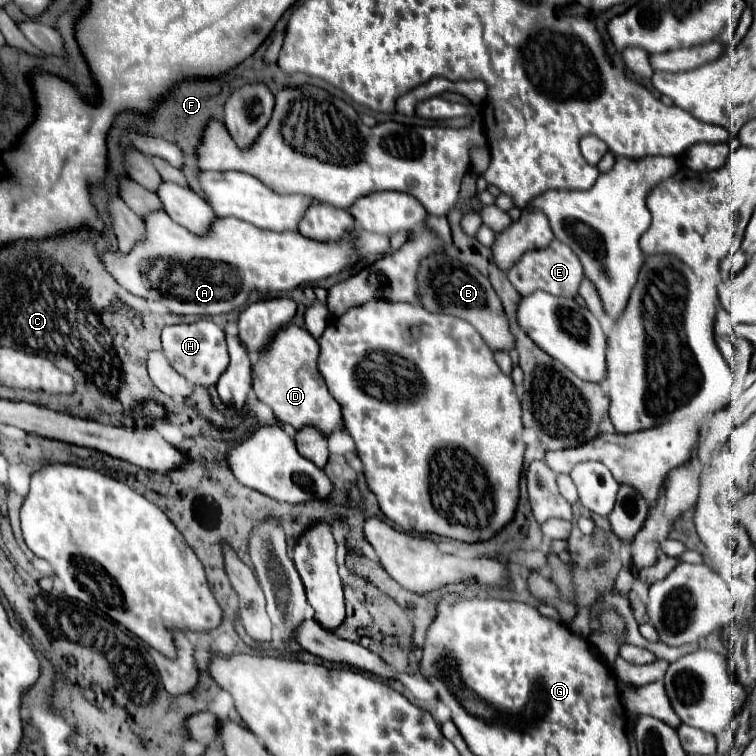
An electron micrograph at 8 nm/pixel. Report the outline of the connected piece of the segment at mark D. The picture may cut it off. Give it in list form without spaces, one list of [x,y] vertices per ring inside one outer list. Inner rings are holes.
[[[295,324],[279,328],[269,340],[269,348],[253,360],[253,392],[273,410],[279,422],[291,424],[297,430],[313,424],[315,428],[321,428],[321,432],[331,434],[343,430],[341,408],[329,394],[323,376],[317,372],[317,352],[319,344],[305,328]]]

